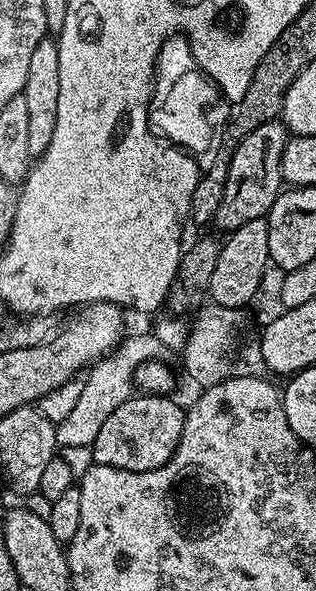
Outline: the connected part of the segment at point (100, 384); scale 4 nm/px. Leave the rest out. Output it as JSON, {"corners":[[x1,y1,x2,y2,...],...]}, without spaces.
{"corners":[[154,333,148,335,127,334,122,342,106,355,98,360,85,372,81,380,82,389,76,405,68,417,57,423,57,446,63,447,86,447,89,448,96,441,96,433,104,426,104,421,115,409,120,409,124,401,128,401,136,391,134,374,141,363,150,360,161,360,167,354,167,348]]}

